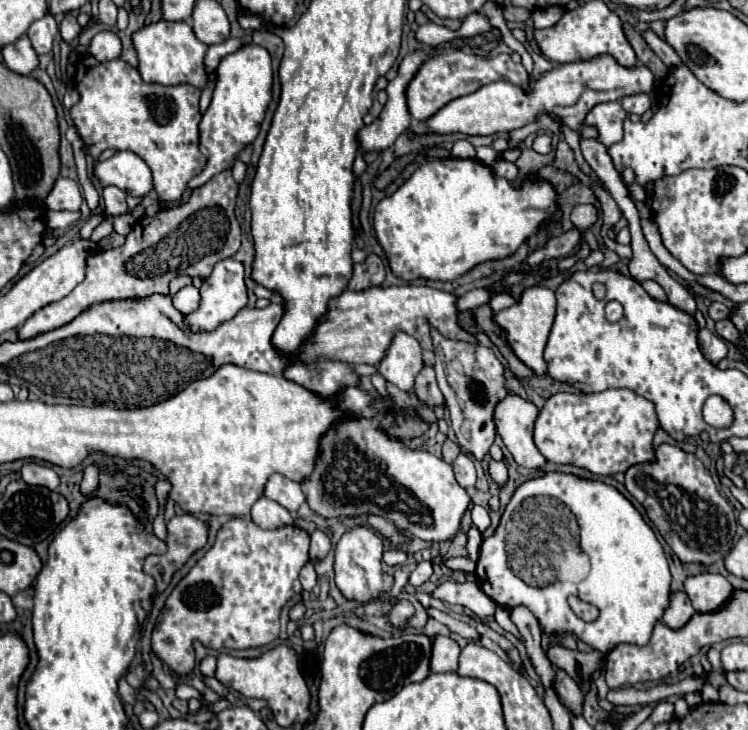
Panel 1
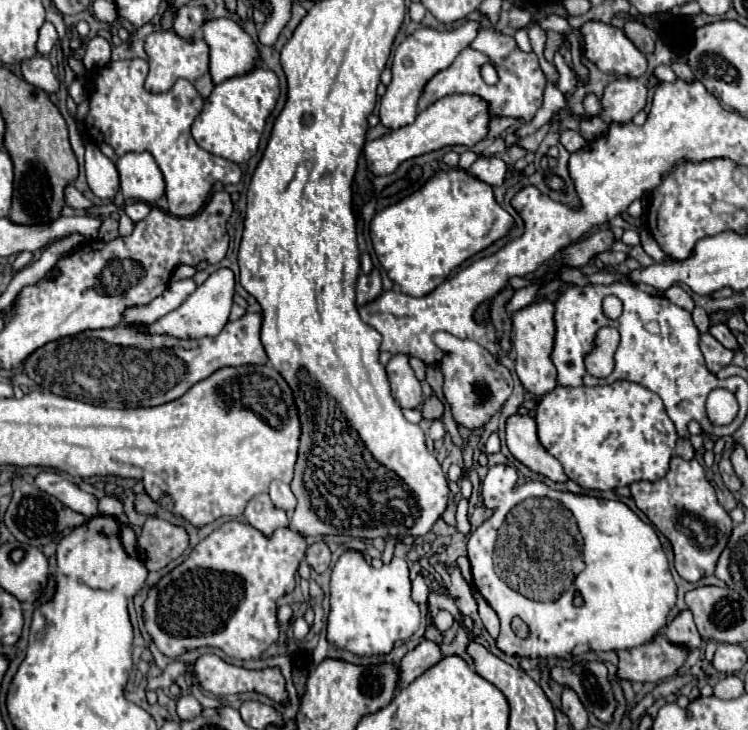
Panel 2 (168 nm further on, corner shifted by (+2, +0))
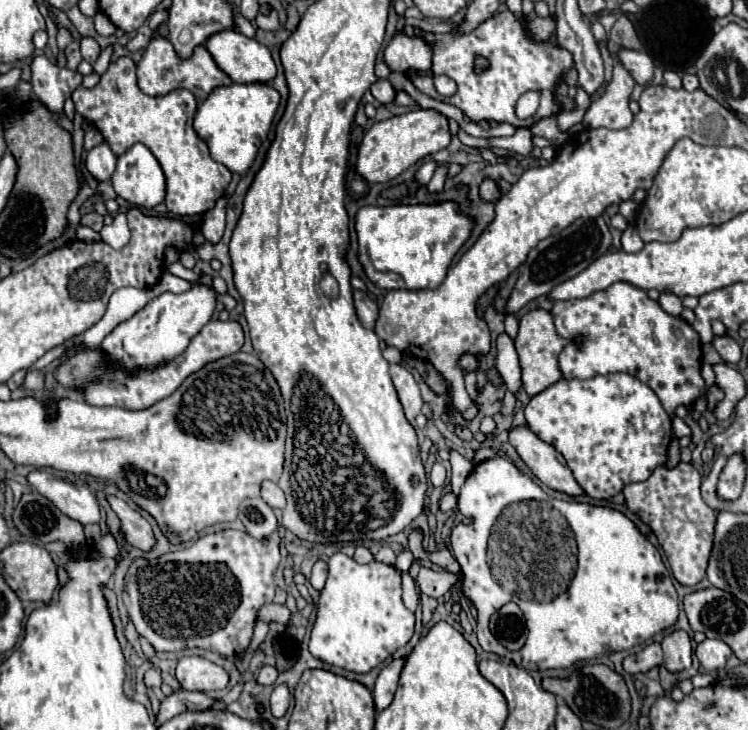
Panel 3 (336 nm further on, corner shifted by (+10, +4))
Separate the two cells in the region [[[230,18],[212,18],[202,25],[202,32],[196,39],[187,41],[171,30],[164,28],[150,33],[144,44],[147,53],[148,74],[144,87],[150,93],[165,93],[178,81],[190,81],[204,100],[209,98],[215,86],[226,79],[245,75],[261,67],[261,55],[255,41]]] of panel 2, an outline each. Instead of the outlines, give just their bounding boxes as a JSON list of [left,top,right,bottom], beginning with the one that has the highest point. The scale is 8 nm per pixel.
[[201,18,261,86],[144,28,216,100]]

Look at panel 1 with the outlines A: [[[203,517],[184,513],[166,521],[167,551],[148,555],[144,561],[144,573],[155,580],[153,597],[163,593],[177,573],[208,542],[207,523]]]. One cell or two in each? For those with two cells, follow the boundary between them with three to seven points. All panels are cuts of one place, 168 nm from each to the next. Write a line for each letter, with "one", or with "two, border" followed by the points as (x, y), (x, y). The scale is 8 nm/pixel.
A: one

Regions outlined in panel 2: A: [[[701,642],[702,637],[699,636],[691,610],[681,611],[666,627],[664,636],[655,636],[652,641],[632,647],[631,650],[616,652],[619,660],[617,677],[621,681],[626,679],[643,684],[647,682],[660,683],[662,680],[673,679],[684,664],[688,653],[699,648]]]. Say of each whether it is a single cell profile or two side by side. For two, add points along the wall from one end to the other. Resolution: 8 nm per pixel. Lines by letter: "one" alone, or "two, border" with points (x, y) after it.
A: two, border (664, 635), (671, 642), (681, 645), (688, 652)

